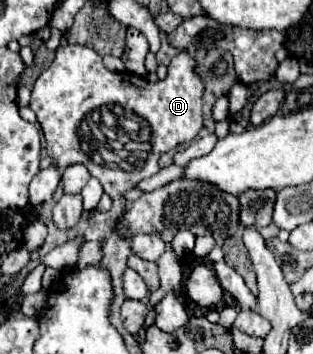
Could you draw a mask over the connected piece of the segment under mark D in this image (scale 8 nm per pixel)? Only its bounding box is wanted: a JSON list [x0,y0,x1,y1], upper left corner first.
[29,45,205,201]

